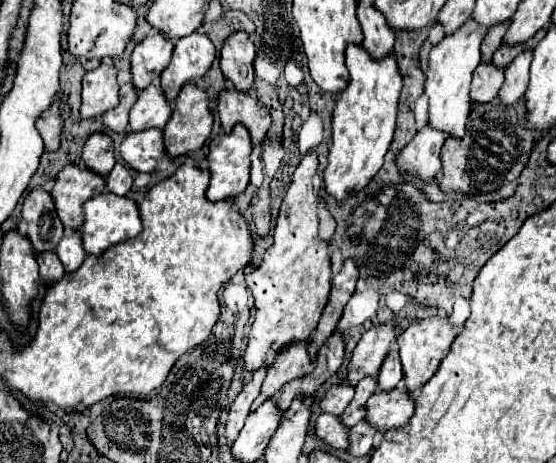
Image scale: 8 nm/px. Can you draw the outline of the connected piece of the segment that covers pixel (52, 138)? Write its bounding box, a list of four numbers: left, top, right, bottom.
[37,101,61,151]

